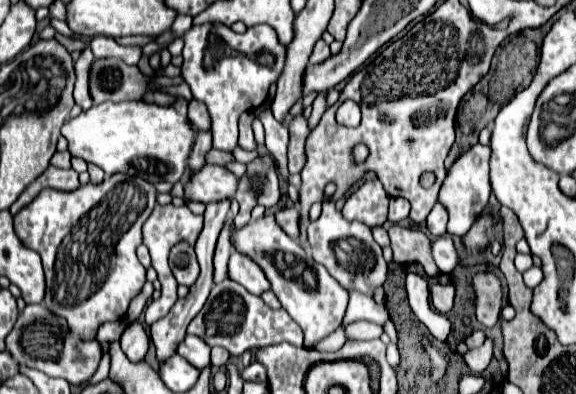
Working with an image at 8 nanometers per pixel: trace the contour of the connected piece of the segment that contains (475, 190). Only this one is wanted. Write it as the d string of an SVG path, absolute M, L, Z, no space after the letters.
M476 144L472 146L466 154L462 154L450 168L450 172L444 178L444 184L440 188L440 196L438 200L448 208L450 220L448 220L448 234L454 236L464 236L468 232L468 228L472 228L472 224L476 222L476 216L480 216L486 206L488 206L488 198L492 194L490 190L490 180L488 180L488 162L490 162L490 154L492 150L488 146Z

